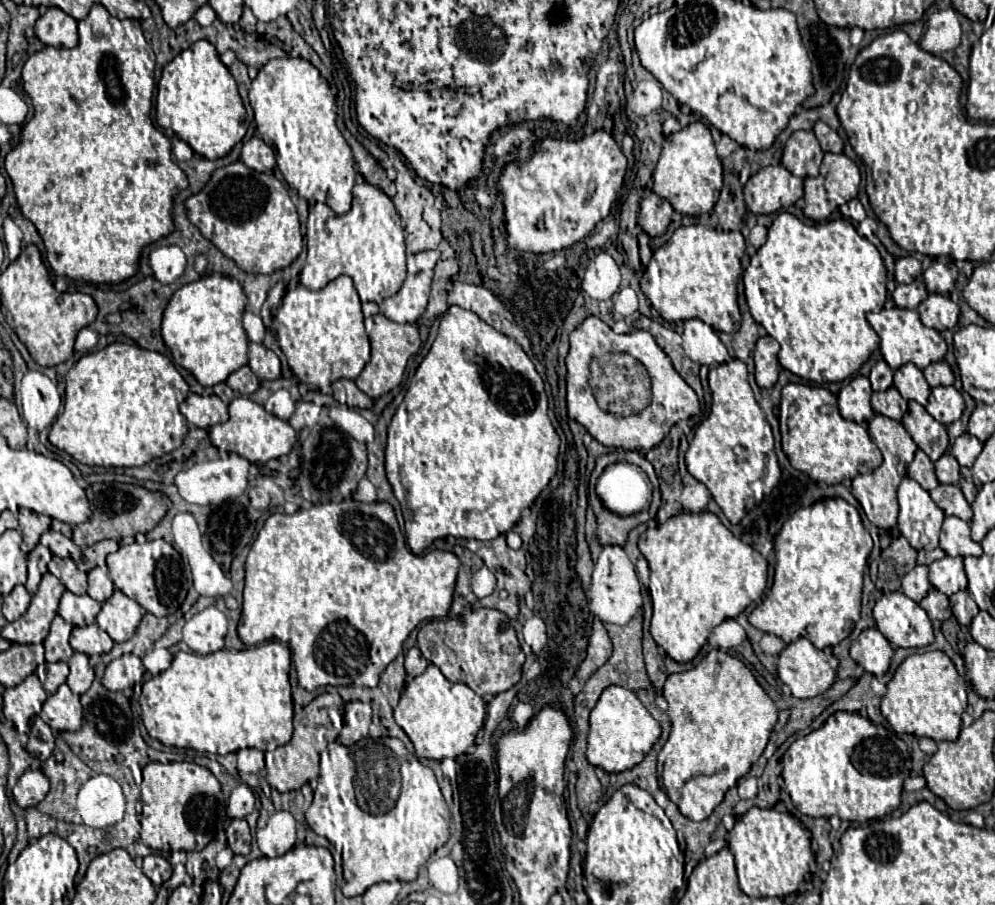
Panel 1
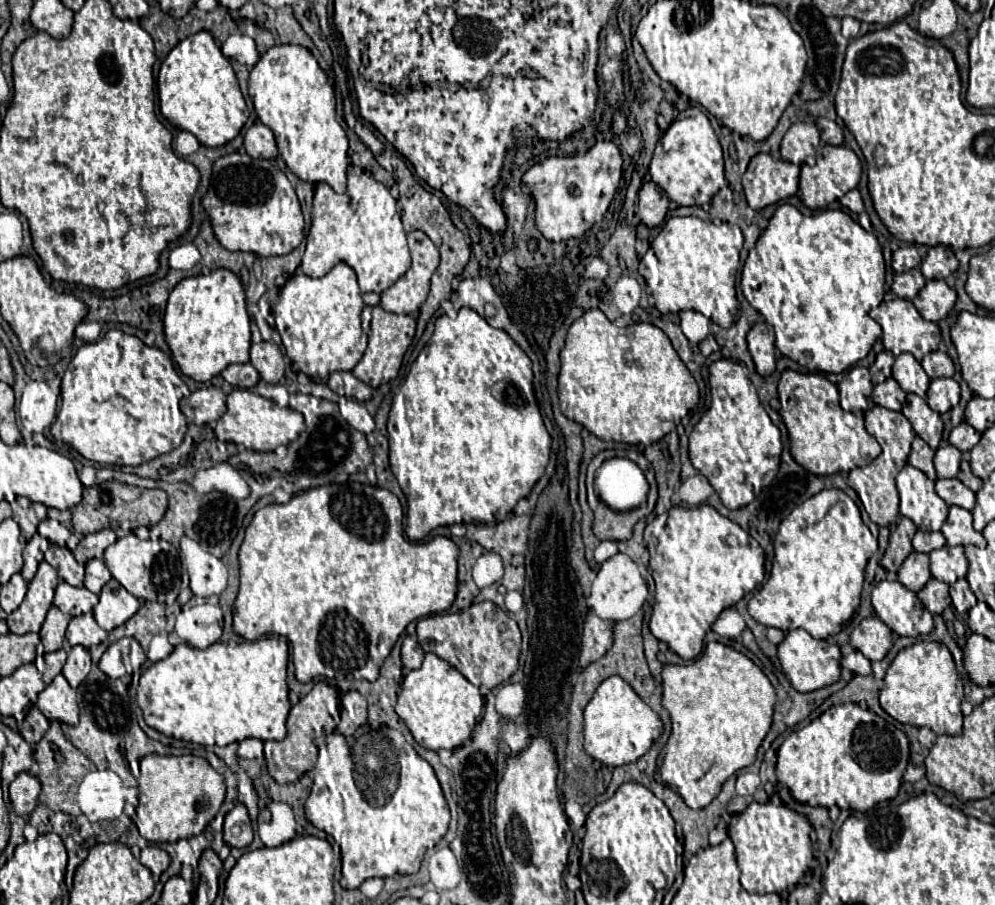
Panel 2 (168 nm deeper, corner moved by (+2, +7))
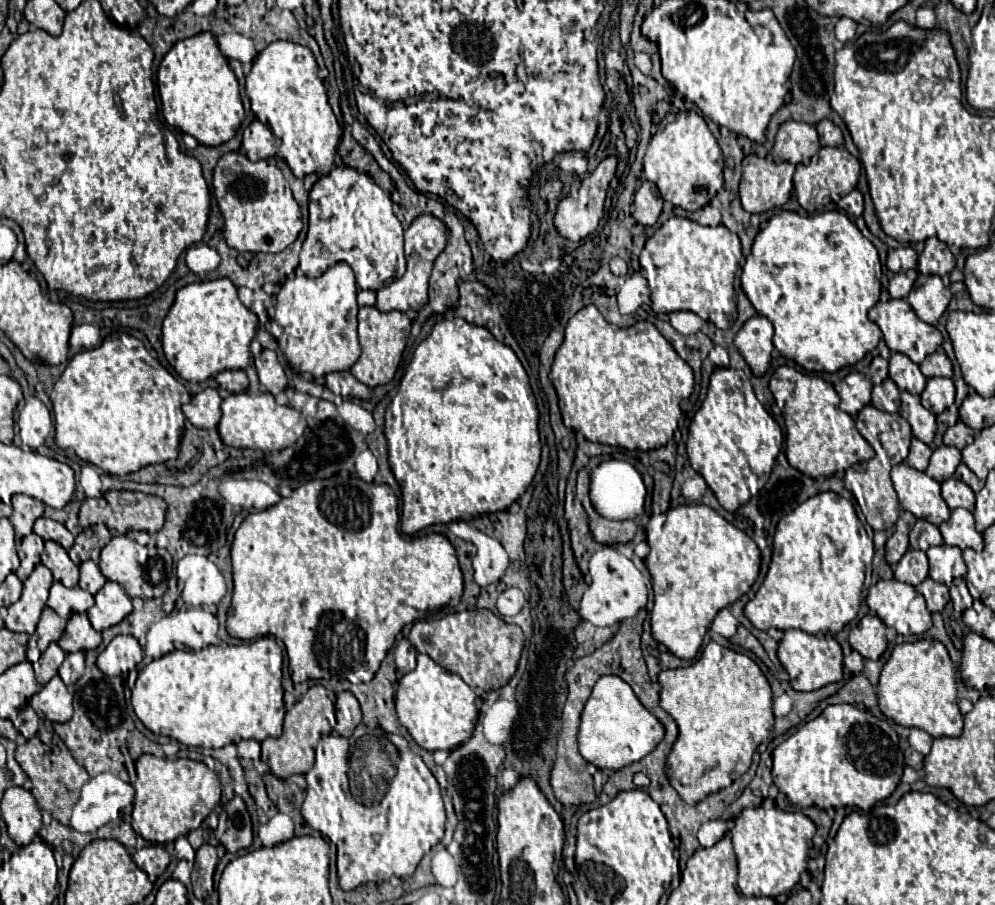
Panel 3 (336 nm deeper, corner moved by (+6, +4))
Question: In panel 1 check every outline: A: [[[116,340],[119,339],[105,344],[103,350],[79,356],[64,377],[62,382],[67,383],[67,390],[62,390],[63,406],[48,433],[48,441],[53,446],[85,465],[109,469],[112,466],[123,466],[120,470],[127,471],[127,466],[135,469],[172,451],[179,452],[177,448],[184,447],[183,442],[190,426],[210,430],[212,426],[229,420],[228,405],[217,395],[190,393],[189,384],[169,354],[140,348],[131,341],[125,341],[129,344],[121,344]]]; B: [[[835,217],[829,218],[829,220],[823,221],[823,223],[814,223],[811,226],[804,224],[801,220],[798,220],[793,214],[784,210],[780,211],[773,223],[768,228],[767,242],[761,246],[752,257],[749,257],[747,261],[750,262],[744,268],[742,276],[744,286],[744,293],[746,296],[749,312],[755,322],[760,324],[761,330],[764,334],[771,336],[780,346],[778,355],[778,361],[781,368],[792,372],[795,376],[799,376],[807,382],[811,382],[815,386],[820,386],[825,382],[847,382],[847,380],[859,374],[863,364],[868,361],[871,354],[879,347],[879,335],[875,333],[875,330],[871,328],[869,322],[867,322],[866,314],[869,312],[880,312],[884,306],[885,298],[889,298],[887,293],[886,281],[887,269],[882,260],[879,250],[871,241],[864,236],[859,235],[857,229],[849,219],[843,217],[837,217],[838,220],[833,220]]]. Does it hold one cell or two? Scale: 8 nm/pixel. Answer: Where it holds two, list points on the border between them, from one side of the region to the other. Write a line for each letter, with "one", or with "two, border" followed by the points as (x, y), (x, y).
A: two, border (189, 392), (178, 406), (189, 426)
B: one

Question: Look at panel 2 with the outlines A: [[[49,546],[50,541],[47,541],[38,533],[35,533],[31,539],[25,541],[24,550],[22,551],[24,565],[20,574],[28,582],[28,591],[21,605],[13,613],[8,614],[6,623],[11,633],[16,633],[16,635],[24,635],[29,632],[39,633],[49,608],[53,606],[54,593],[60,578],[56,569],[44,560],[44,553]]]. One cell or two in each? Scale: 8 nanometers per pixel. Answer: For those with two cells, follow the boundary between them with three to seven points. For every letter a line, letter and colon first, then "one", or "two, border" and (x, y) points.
A: two, border (43, 559), (38, 564), (32, 578), (27, 581)

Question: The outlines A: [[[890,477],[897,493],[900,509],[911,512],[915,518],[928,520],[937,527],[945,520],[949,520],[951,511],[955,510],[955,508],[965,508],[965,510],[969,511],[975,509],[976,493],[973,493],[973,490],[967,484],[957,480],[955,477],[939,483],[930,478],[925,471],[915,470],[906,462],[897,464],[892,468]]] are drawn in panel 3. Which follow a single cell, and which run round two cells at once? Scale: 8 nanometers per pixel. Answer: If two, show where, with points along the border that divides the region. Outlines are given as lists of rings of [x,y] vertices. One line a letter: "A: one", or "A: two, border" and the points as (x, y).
A: two, border (940, 483), (941, 497), (950, 511)

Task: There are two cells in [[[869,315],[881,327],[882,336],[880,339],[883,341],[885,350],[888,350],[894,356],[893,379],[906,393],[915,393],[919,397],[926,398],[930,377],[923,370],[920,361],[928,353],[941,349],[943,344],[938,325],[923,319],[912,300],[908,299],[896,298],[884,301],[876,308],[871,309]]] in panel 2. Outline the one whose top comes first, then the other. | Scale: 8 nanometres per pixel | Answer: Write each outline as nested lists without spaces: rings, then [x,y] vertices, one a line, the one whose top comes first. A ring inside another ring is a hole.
[[[896,298],[884,301],[876,308],[871,309],[869,315],[881,327],[882,344],[885,350],[888,350],[893,356],[911,353],[920,362],[925,355],[941,349],[943,345],[938,325],[923,319],[912,300]]]
[[[911,353],[894,356],[892,377],[906,393],[915,393],[919,397],[926,398],[930,377],[923,370],[921,362]]]

